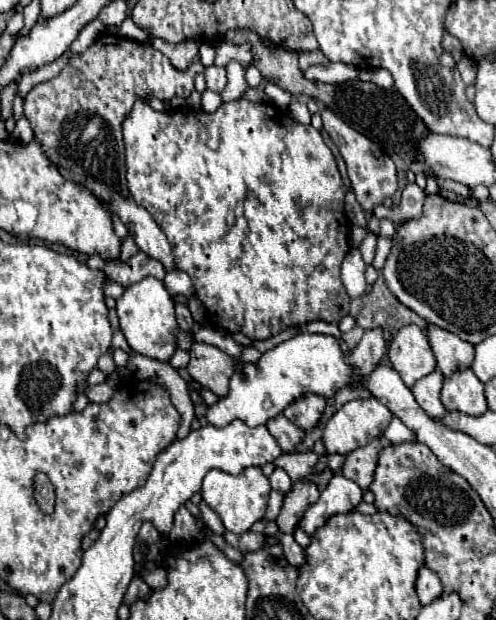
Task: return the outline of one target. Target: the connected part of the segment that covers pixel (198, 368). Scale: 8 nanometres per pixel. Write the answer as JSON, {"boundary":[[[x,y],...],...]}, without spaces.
{"boundary":[[[194,343],[190,347],[190,363],[188,373],[194,381],[202,383],[202,387],[214,391],[218,397],[228,395],[228,381],[232,373],[242,369],[242,361],[232,359],[218,347],[206,343]]]}

